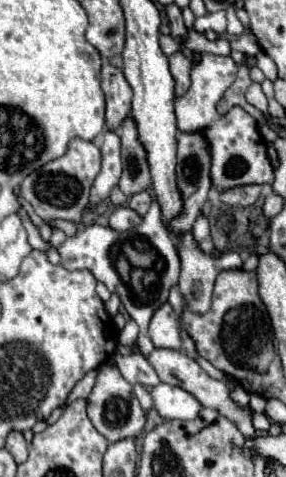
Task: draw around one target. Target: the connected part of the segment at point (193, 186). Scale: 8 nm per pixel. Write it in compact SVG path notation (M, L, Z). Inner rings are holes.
M195 131L195 133L179 133L177 135L177 185L179 185L179 191L183 195L183 213L181 217L173 219L169 223L171 231L173 233L181 233L181 231L189 231L197 219L197 215L201 213L201 207L203 203L207 201L207 191L211 187L211 177L209 177L209 171L211 171L211 151L209 151L209 143L205 139L205 135L201 131Z

